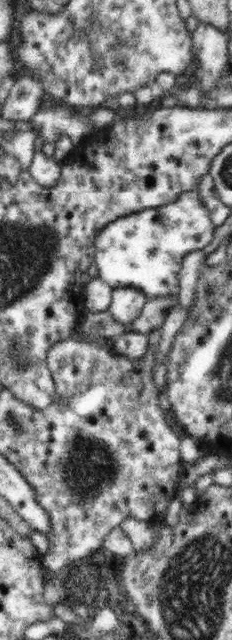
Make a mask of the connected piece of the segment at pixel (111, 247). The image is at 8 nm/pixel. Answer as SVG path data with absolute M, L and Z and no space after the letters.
M196 189L180 193L178 198L170 204L156 208L141 210L130 217L123 217L110 222L100 233L95 241L95 262L98 274L113 289L118 287L137 287L145 294L147 300L152 298L177 298L180 290L178 272L182 268L185 256L195 250L202 250L208 246L215 236L216 226L210 219L210 211L203 203L203 199Z

